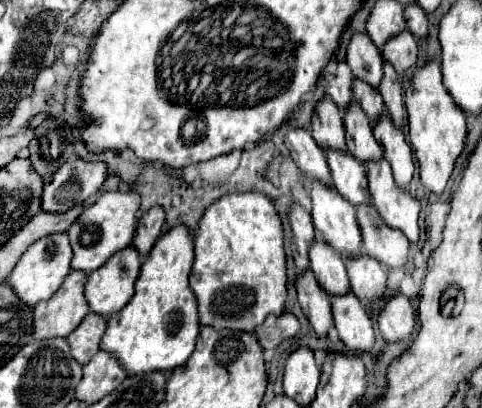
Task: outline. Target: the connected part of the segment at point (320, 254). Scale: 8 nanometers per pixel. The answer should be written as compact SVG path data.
M316 240L310 250L310 268L320 286L334 298L350 292L344 260L328 244Z

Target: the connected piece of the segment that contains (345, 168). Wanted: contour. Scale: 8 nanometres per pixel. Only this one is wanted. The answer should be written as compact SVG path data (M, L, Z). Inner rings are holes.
M328 150L326 160L332 172L332 184L344 200L348 200L352 206L372 204L368 190L368 172L364 164L360 164L348 152L344 154L336 150Z

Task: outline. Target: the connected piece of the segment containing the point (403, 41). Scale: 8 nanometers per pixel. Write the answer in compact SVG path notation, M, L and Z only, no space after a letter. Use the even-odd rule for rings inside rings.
M408 30L400 32L398 36L390 38L390 42L384 44L382 58L386 62L390 62L396 68L396 72L402 76L412 66L416 66L416 60L418 60L418 42L416 42L416 38Z

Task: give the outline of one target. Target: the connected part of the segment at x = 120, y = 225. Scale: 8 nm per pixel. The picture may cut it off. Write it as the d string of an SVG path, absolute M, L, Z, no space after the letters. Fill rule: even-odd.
M102 192L90 208L84 208L84 212L78 216L78 220L70 226L70 244L74 250L72 256L72 268L92 272L100 268L112 254L132 244L136 222L138 222L138 210L140 210L140 194L138 192Z

